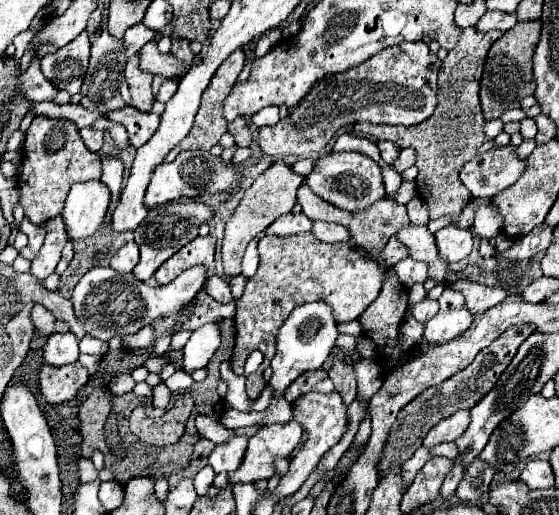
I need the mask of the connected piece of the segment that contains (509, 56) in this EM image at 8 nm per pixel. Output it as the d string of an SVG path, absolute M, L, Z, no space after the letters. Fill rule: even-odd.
M523 21L517 23L513 29L509 29L501 39L497 39L489 47L481 79L481 91L479 91L485 119L497 119L503 115L503 111L519 107L523 97L533 95L535 81L531 71L531 57L539 41L539 33L541 33L541 21Z

